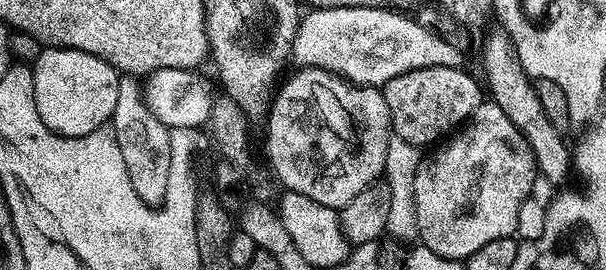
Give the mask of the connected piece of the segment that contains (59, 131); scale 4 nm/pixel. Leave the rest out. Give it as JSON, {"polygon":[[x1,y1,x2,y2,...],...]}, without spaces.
{"polygon":[[49,46,35,57,31,73,37,114,46,129,58,136,83,137,103,128,113,118,121,76,98,56,90,52]]}

